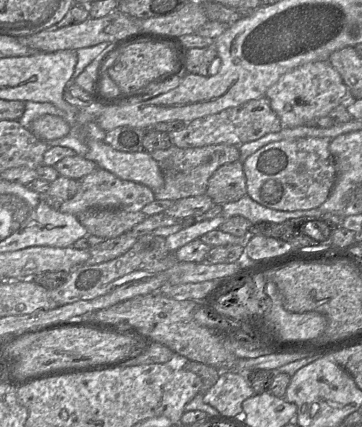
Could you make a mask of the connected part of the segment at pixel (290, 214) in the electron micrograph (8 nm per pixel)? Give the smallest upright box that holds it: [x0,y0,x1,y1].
[222,194,330,224]

